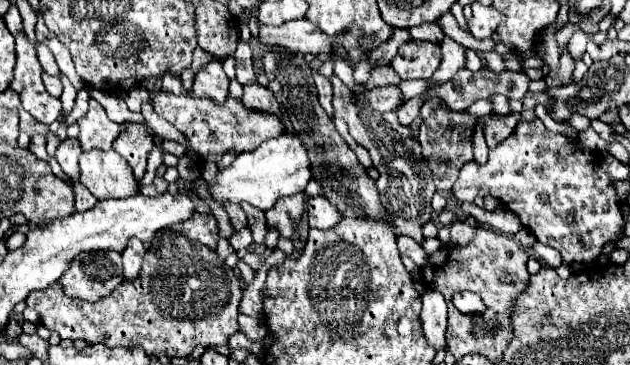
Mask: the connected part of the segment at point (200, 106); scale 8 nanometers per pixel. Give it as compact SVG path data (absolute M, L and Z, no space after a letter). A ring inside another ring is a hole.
M156 91L152 93L152 105L158 115L162 115L188 137L190 147L198 153L200 161L220 161L220 157L232 147L240 153L246 151L246 145L260 145L268 137L278 137L286 129L286 123L282 123L276 115L248 111L240 101L234 101L232 97L228 97L224 105L216 105L210 99L198 99L194 93L184 97Z

